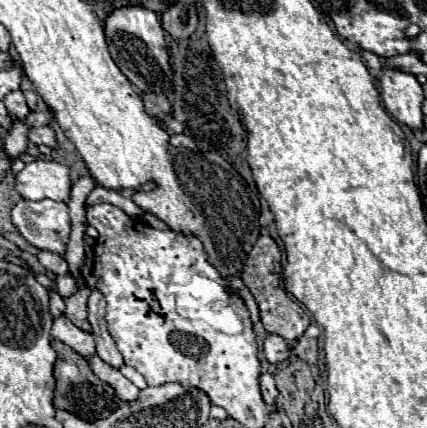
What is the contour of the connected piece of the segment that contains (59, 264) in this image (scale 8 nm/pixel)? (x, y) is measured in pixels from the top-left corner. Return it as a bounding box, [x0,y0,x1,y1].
[38,251,68,275]

